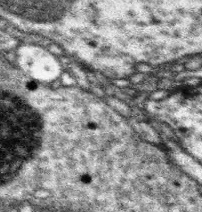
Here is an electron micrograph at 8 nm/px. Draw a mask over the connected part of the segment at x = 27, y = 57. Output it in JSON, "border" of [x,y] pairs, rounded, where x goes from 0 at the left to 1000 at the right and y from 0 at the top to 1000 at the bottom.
{"border":[[[168,189],[79,193],[84,283],[79,316],[99,340],[168,382],[233,392],[292,377],[327,330],[322,283],[252,255],[233,226],[188,217]]]}

